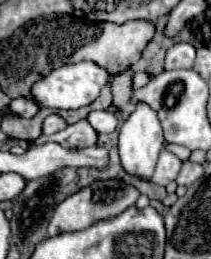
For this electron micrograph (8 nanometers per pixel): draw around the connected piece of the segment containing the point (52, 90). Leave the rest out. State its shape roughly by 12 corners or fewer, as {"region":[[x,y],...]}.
{"region":[[94,61],[52,69],[30,93],[40,107],[80,109],[112,81]]}

